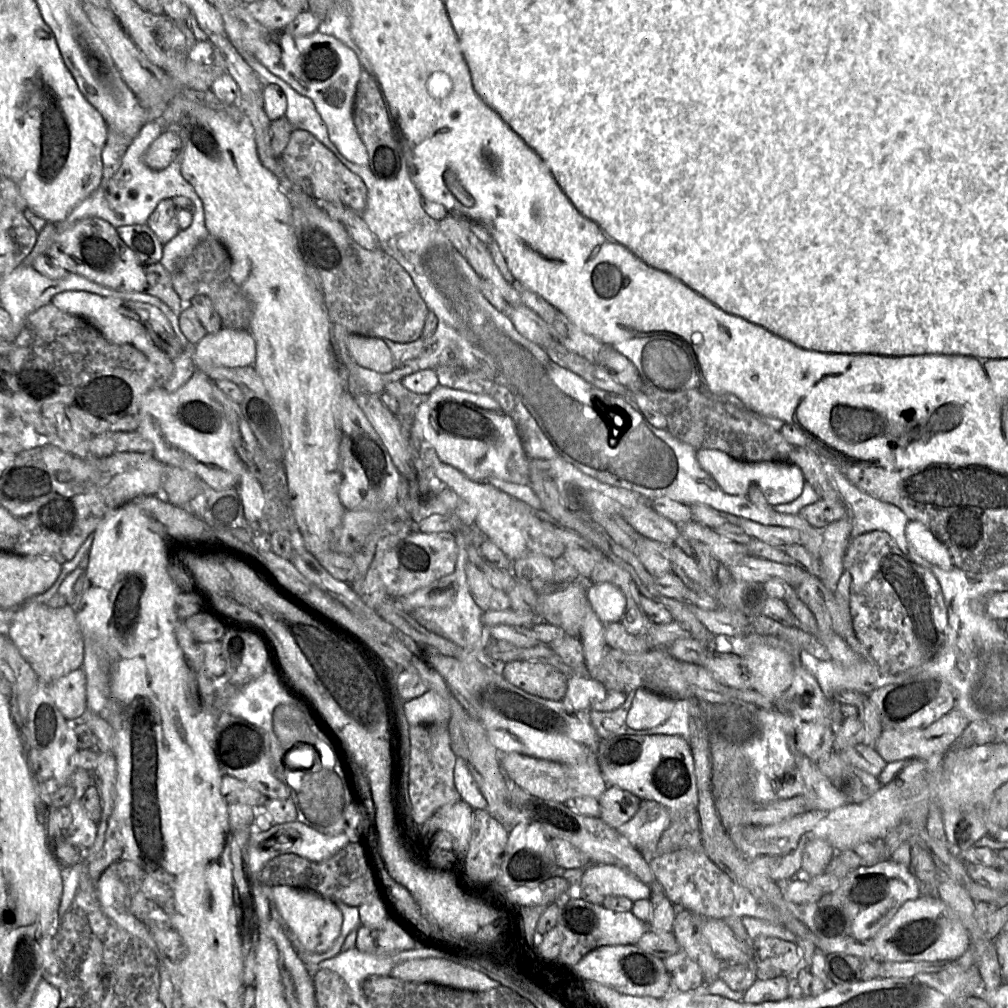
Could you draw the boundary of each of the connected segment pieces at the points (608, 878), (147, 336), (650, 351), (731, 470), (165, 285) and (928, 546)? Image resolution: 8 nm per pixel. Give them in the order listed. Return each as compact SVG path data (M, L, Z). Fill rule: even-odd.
M591 865L580 878L582 886L596 889L604 896L623 896L635 902L650 899L651 887L627 869L615 865Z
M85 291L59 293L53 297L52 304L65 313L85 319L108 341L115 344L131 344L147 356L164 354L174 360L186 350L186 346L174 334L167 319L152 305L103 297Z
M640 337L621 341L612 346L635 365L646 383L659 390L679 392L699 388L701 385L692 353L686 346L671 339Z
M717 449L698 450L696 457L700 466L714 478L726 493L731 495L748 496L749 491L756 487L761 491L766 501L775 506L794 501L801 495L804 488L805 478L802 470L789 461L742 461Z
M86 218L76 222L57 235L47 255L68 273L78 274L106 288L154 296L176 314L179 314L184 306L173 288L171 274L163 265L160 262L140 263L133 251L119 237L116 228L105 220Z
M909 521L905 528L905 536L917 553L932 564L944 570L954 567L947 548L921 522Z

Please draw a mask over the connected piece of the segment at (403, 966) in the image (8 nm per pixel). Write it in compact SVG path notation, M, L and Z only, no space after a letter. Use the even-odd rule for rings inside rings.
M444 958L412 959L394 966L391 976L417 983L434 983L468 991L497 988L500 983L485 973Z

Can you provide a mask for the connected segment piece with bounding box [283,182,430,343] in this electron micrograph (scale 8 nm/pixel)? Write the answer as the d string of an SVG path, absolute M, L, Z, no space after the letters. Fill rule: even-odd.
M289 182L283 188L292 206L299 249L305 262L319 275L333 324L365 337L400 343L418 339L430 310L411 275L380 248L367 250L357 244L345 226L332 218L310 194Z

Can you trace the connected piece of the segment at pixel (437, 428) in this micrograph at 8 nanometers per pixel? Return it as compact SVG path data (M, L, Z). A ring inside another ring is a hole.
M438 386L418 406L415 421L420 429L420 437L434 448L439 459L469 479L485 481L494 477L515 484L529 485L530 459L524 451L516 425L490 396Z

